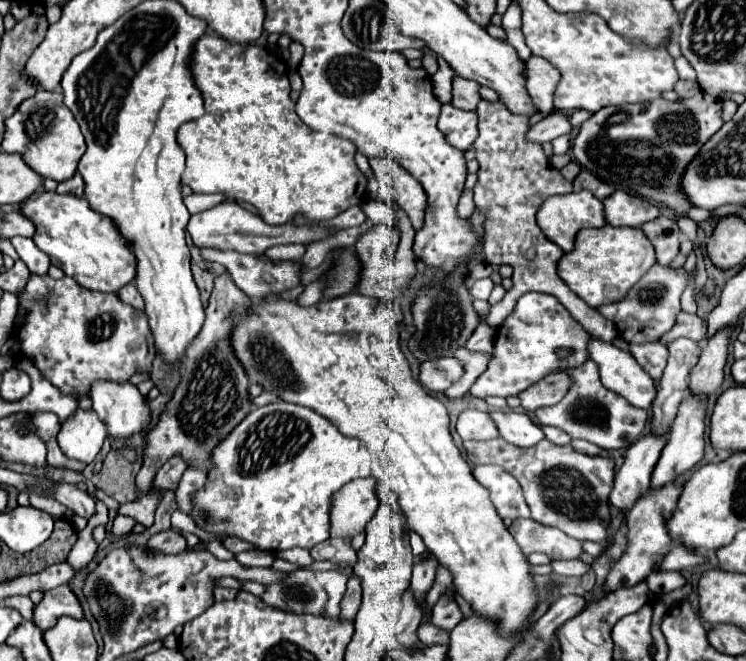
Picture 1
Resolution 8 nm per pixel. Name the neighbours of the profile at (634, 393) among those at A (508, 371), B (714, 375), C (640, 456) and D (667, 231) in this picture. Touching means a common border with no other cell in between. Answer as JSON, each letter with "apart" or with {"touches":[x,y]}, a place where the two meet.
{"A":{"touches":[587,348]},"B":"apart","C":"apart","D":"apart"}

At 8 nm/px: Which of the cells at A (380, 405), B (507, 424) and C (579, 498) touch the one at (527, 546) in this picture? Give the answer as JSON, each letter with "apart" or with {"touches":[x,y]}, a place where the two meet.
{"A":{"touches":[516,542]},"B":"apart","C":{"touches":[556,528]}}

